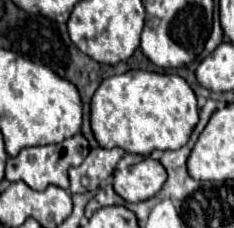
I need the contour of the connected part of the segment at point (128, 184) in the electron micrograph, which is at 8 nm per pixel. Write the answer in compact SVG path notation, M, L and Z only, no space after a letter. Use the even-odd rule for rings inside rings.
M144 158L130 168L114 172L114 192L126 202L142 202L156 196L164 182L166 170L152 158Z

